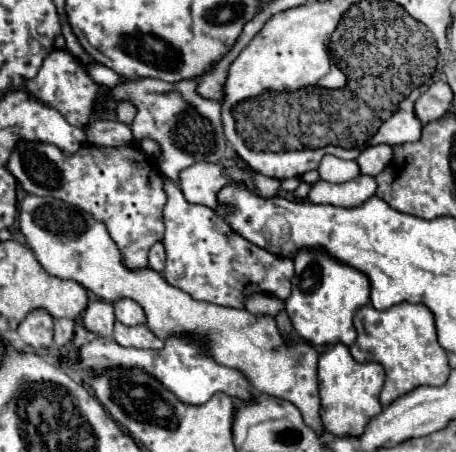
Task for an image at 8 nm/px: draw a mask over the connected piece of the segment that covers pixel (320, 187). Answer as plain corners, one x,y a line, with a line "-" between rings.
365,174
343,184
319,180
313,184
307,200
313,204
333,204
333,206
343,206
343,208
353,208
353,206
363,204
365,198
371,198
375,190
377,190
375,178
365,176

